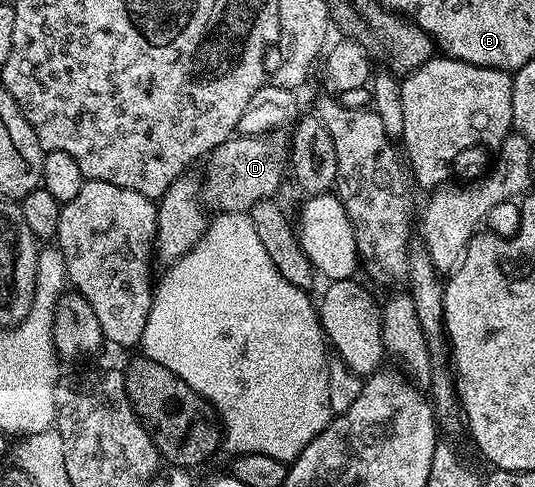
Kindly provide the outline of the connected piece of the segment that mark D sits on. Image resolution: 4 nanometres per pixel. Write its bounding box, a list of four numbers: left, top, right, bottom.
[200,134,288,213]

